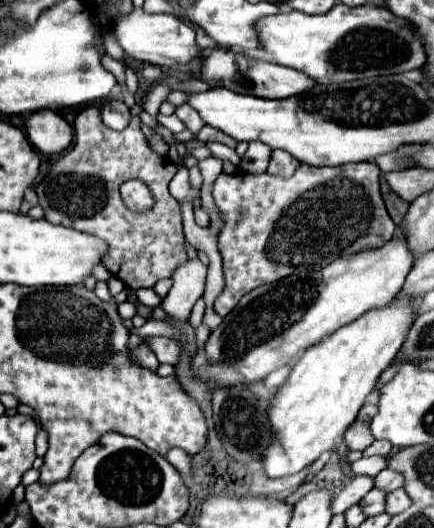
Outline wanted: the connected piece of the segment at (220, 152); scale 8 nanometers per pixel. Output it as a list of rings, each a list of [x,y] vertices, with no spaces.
[[[207,144],[207,148],[213,152],[215,158],[221,158],[221,160],[231,160],[235,166],[241,164],[241,158],[237,156],[237,152],[225,144]]]

